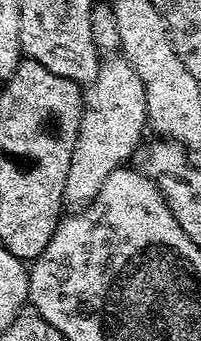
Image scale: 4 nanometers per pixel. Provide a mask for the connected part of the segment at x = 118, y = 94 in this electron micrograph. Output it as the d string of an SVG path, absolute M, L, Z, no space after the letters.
M123 57L106 59L109 60L98 66L97 76L83 95L79 137L71 153L71 169L67 169L65 202L69 205L91 202L115 168L130 162L143 141L141 134L147 131L143 81L139 81L135 69Z

